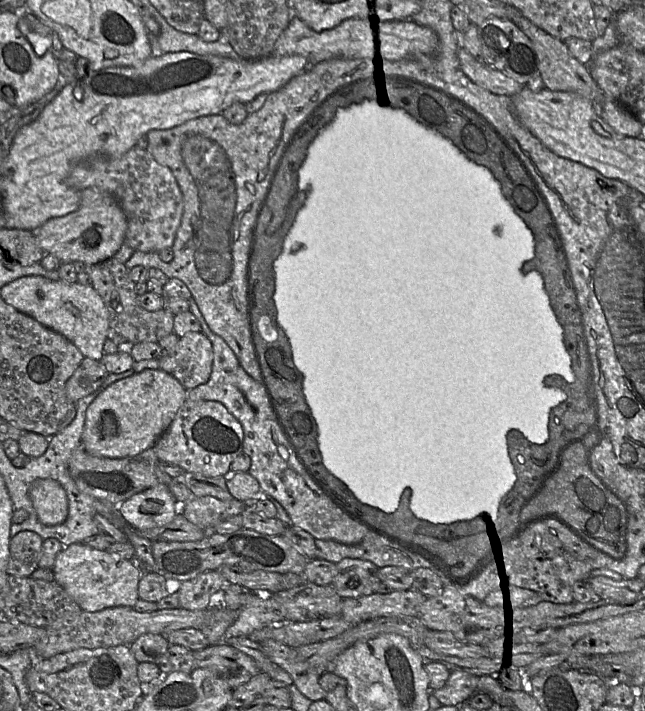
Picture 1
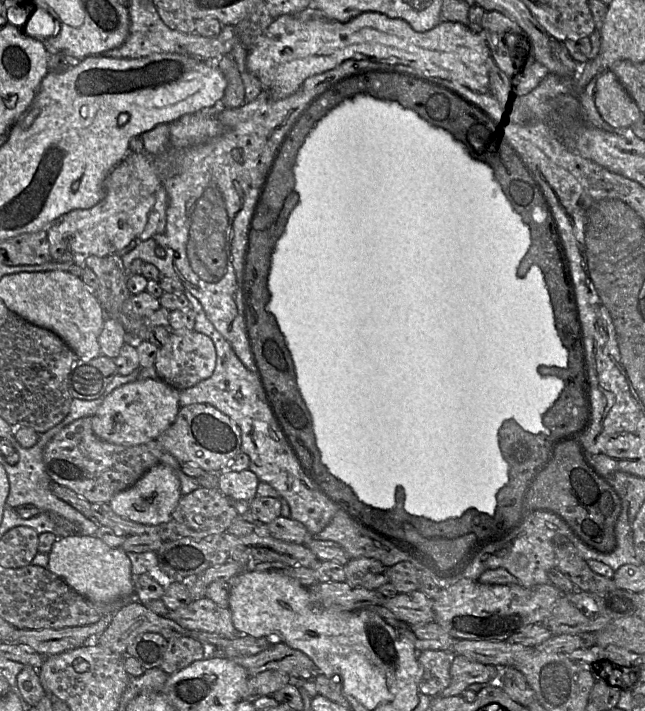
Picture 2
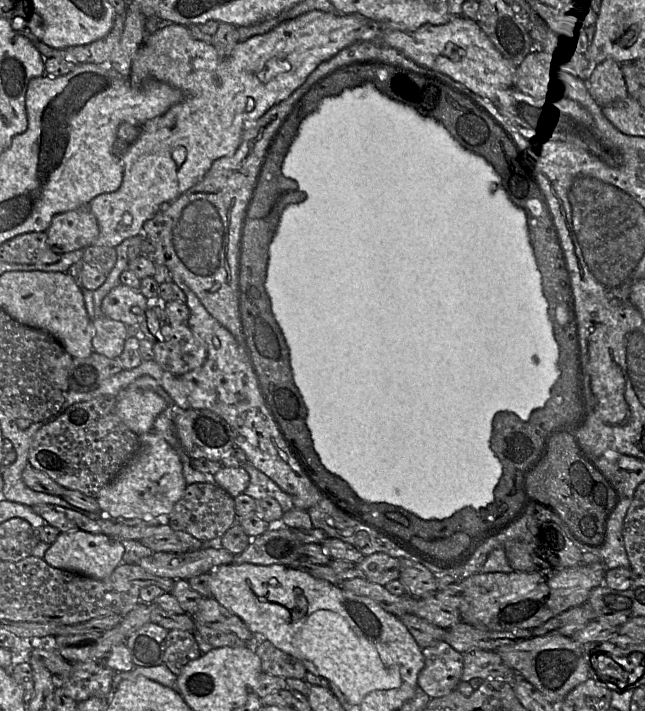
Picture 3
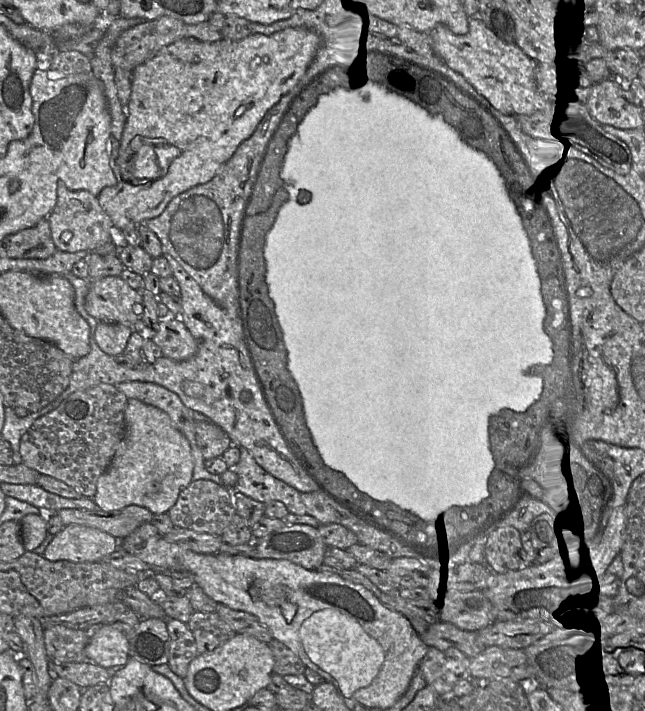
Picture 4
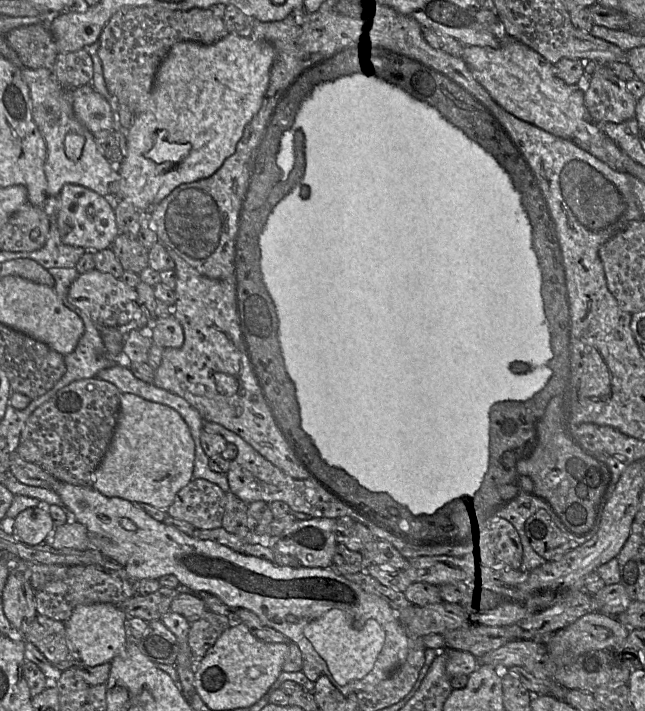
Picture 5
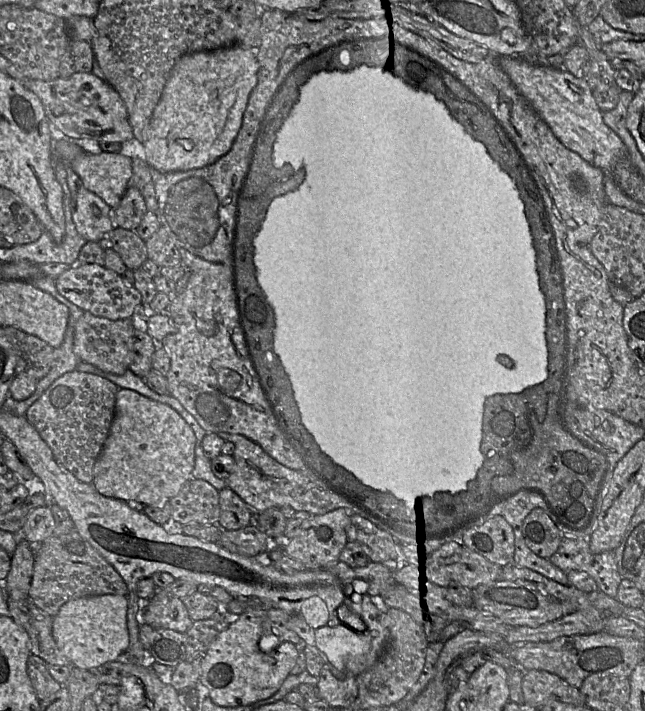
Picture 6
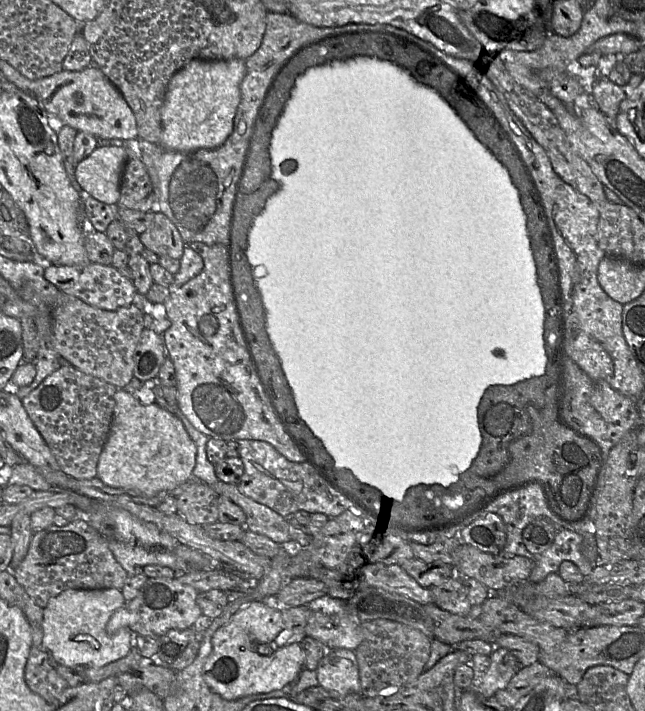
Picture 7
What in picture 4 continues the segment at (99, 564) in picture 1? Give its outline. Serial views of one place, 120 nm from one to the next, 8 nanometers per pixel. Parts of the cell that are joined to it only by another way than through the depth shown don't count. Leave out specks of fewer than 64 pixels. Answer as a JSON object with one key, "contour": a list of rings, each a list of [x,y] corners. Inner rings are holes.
{"contour":[[[70,524],[54,536],[43,557],[49,561],[101,562],[119,547],[119,541],[101,530]]]}

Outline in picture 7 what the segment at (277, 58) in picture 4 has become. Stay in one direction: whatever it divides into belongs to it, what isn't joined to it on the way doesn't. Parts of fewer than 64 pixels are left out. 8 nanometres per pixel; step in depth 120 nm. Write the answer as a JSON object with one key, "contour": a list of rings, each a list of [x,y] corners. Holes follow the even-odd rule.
{"contour":[[[245,60],[189,61],[170,79],[161,109],[162,136],[159,145],[172,152],[193,152],[221,146],[233,130],[241,101],[240,85],[246,75]]]}

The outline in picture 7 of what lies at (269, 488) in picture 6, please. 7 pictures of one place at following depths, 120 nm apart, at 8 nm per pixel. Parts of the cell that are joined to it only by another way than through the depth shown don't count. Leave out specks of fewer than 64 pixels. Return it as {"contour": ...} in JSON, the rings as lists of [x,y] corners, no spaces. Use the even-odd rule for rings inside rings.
{"contour":[[[239,439],[234,440],[238,444],[238,456],[243,463],[243,474],[236,483],[236,487],[243,495],[263,504],[282,517],[286,518],[290,513],[302,510],[308,513],[323,513],[327,516],[336,516],[350,506],[354,506],[345,497],[331,488],[326,482],[305,462],[297,463],[286,459],[269,443],[261,440]]]}

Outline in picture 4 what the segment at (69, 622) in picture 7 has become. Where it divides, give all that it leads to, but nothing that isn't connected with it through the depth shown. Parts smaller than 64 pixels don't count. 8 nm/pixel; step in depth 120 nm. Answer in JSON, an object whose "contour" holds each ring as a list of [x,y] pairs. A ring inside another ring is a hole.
{"contour":[[[111,623],[98,625],[90,631],[85,655],[87,661],[103,668],[120,668],[130,658],[129,639],[123,631]]]}

